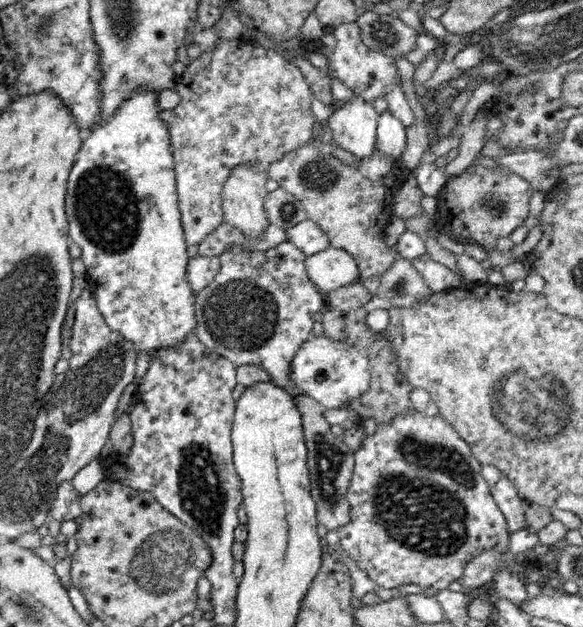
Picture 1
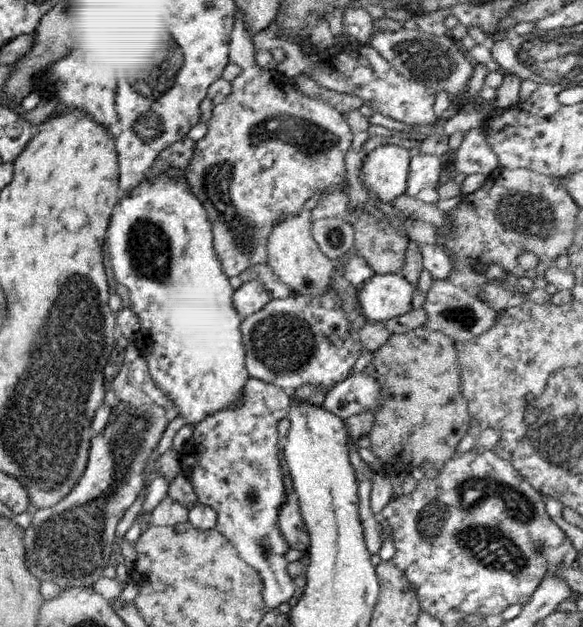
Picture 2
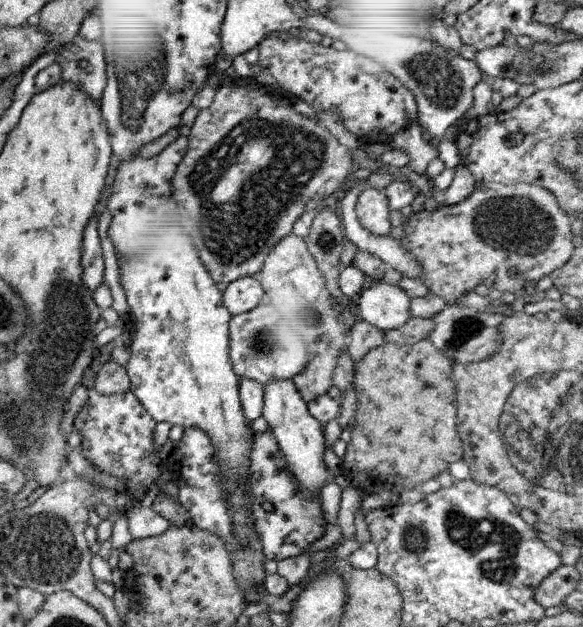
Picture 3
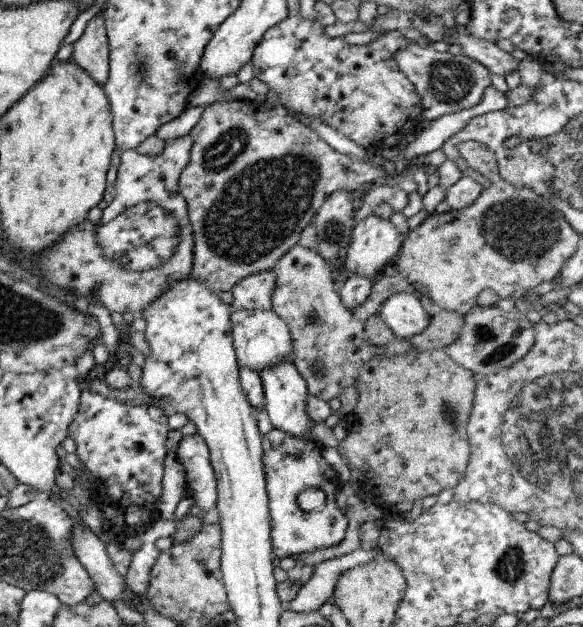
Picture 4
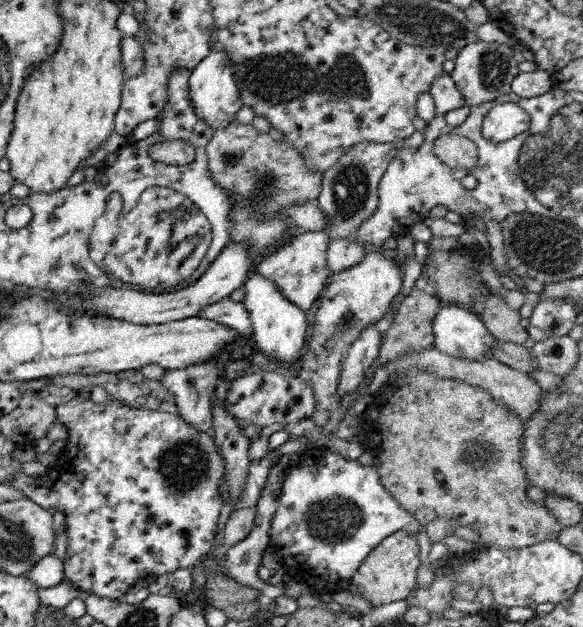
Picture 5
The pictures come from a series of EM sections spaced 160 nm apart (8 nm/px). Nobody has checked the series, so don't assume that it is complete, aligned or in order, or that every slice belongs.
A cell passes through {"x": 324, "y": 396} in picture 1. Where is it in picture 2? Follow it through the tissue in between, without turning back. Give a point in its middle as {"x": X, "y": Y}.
{"x": 361, "y": 393}

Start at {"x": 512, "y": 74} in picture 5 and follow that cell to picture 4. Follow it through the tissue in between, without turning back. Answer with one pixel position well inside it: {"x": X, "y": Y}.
{"x": 447, "y": 83}

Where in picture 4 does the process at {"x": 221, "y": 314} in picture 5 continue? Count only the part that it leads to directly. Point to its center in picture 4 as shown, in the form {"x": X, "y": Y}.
{"x": 260, "y": 339}

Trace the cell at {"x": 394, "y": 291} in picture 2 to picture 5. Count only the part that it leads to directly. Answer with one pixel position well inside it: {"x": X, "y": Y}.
{"x": 457, "y": 331}

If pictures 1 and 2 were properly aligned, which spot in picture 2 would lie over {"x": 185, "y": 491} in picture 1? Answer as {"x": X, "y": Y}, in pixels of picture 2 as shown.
{"x": 243, "y": 524}

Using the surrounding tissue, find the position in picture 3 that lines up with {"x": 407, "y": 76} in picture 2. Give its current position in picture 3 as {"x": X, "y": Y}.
{"x": 398, "y": 83}

